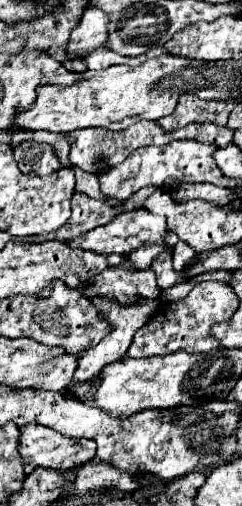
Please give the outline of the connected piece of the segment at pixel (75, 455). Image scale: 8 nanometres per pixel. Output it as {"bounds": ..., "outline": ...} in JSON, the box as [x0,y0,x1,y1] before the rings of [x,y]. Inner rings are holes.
{"bounds":[20,422,96,474],"outline":[[[30,422],[20,428],[20,456],[22,456],[22,466],[26,474],[34,472],[38,466],[40,468],[54,468],[54,470],[72,470],[96,456],[96,442],[92,440],[72,440],[56,434],[56,430],[40,426],[36,422]]]}

